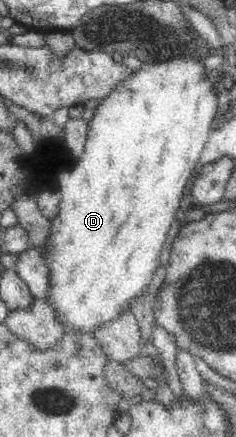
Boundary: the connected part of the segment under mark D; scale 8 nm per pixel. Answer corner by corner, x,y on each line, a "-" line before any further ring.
190,54
156,63
142,62
132,78
100,100
88,123
82,156
73,169
58,176
62,197
45,245
50,287
44,298
53,305
63,327
92,334
106,321
120,317
134,299
147,291
160,267
164,241
175,221
182,193
208,142
217,105
206,66
198,56

